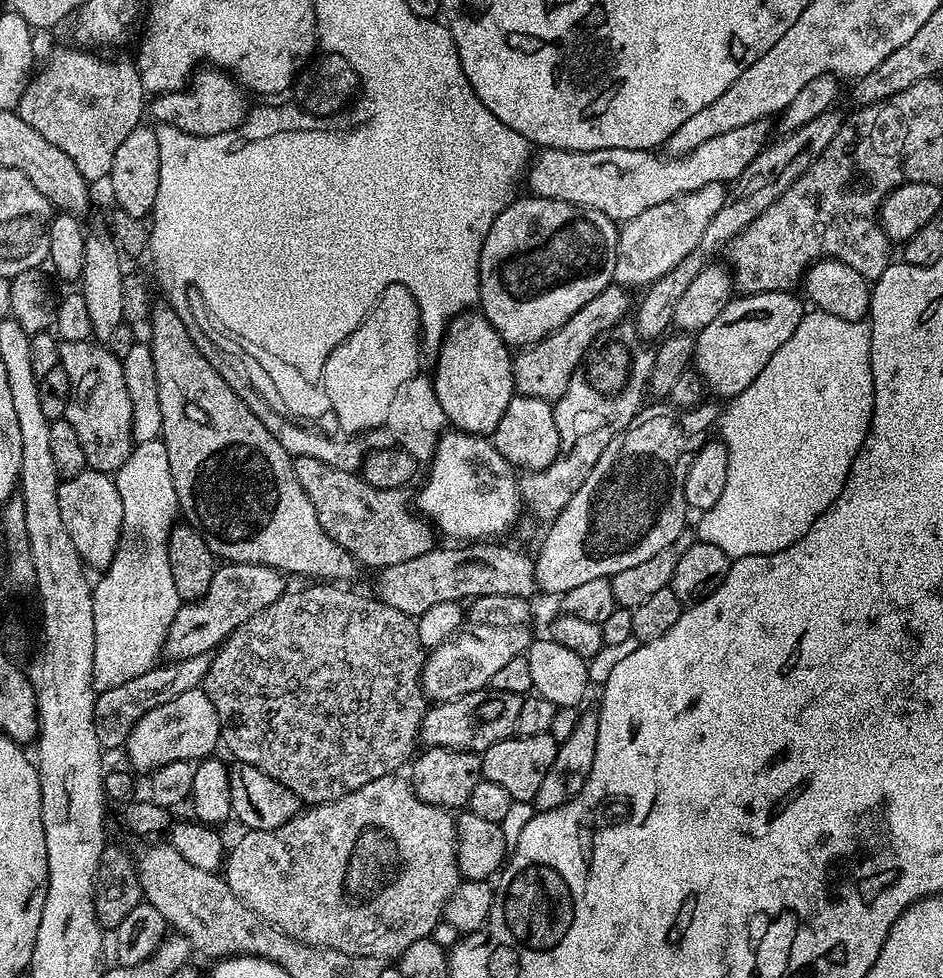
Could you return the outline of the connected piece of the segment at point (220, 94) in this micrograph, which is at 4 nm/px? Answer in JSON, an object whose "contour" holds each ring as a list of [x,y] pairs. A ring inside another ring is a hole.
{"contour":[[[204,66],[193,75],[190,83],[181,88],[179,92],[165,92],[157,95],[151,101],[150,116],[156,119],[157,125],[169,124],[186,134],[195,136],[213,136],[234,130],[250,111],[249,97],[245,89],[236,83],[236,79],[227,72]],[[245,96],[245,97],[244,97]]]}

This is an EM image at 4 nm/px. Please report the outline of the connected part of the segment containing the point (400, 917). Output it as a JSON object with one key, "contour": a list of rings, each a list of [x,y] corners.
{"contour":[[[393,774],[374,778],[374,782],[366,782],[366,786],[342,798],[305,807],[290,822],[274,830],[245,831],[243,833],[245,836],[233,848],[231,845],[222,868],[222,875],[227,880],[230,890],[234,890],[237,898],[267,924],[272,924],[279,932],[284,932],[290,938],[301,940],[304,944],[312,944],[316,948],[338,950],[342,954],[351,956],[398,958],[406,950],[406,946],[414,946],[414,942],[429,939],[435,933],[432,931],[435,930],[436,923],[438,925],[441,923],[448,899],[455,894],[462,883],[456,861],[456,822],[449,809],[423,804],[418,794],[414,794],[411,783],[405,777],[403,780],[402,777],[403,775]]]}

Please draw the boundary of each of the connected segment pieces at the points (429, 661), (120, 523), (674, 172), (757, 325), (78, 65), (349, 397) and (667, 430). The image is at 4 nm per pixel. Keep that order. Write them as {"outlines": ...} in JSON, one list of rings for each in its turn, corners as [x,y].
{"outlines":[[[[472,624],[470,630],[461,631],[451,636],[446,642],[442,642],[437,648],[431,649],[425,655],[424,668],[420,672],[420,685],[424,688],[424,695],[429,701],[453,700],[462,698],[462,694],[477,692],[491,685],[494,674],[502,670],[509,662],[527,653],[534,639],[533,633],[528,633],[525,626],[486,626],[485,624]]],[[[91,470],[74,474],[74,478],[69,480],[61,479],[58,486],[58,511],[62,514],[66,534],[70,534],[70,542],[74,542],[74,550],[78,550],[85,565],[89,569],[109,568],[116,556],[116,549],[121,547],[124,528],[122,494],[118,494],[115,479],[107,472]]],[[[771,119],[755,120],[754,122],[746,122],[746,126],[737,126],[735,130],[729,130],[727,134],[718,134],[718,138],[710,138],[710,142],[702,142],[702,146],[698,146],[698,150],[690,150],[689,152],[672,155],[663,154],[656,150],[622,150],[621,148],[599,148],[598,150],[558,150],[557,148],[545,148],[537,151],[531,157],[530,163],[526,169],[526,188],[528,184],[528,192],[534,196],[541,196],[547,200],[561,200],[562,202],[570,202],[576,204],[579,208],[589,208],[590,210],[598,210],[598,214],[606,214],[606,218],[617,222],[623,222],[630,218],[638,218],[638,214],[642,214],[642,210],[650,210],[650,206],[658,206],[658,202],[670,202],[670,198],[681,196],[682,194],[690,194],[694,190],[702,190],[702,186],[707,184],[723,184],[734,182],[746,170],[746,166],[750,166],[750,162],[754,162],[754,158],[758,158],[758,154],[763,152],[770,143],[770,137],[774,124]]],[[[749,292],[737,295],[718,313],[718,318],[710,322],[710,326],[695,333],[694,369],[709,393],[735,398],[742,394],[742,390],[746,390],[746,386],[750,386],[750,382],[754,382],[754,378],[758,378],[758,374],[762,374],[762,366],[766,366],[766,362],[770,362],[770,358],[782,350],[782,345],[788,341],[790,334],[794,334],[794,330],[798,330],[800,319],[806,315],[806,308],[800,305],[801,297],[797,296],[792,292]]],[[[80,46],[60,48],[48,60],[48,65],[37,71],[24,85],[24,93],[18,105],[18,115],[26,126],[38,130],[46,142],[54,142],[58,150],[64,151],[74,161],[74,166],[82,170],[89,182],[111,177],[114,153],[122,146],[130,130],[141,127],[140,115],[146,112],[146,93],[140,81],[140,71],[131,59],[103,60],[92,50]]],[[[401,284],[386,286],[368,317],[358,326],[358,330],[346,337],[339,349],[330,353],[327,359],[328,393],[334,412],[339,415],[345,426],[345,433],[362,433],[383,425],[390,410],[390,402],[394,402],[403,384],[417,375],[419,368],[416,367],[421,367],[421,364],[420,308],[416,305],[414,294],[410,294],[410,290]]],[[[667,402],[652,403],[641,408],[640,413],[616,433],[610,446],[602,450],[602,458],[594,462],[594,470],[590,470],[586,482],[578,486],[578,494],[574,494],[574,498],[566,502],[562,514],[547,525],[548,533],[540,544],[540,553],[534,556],[536,586],[541,593],[549,592],[553,598],[559,598],[585,582],[594,582],[594,578],[609,579],[654,557],[687,529],[686,514],[689,515],[690,509],[684,493],[686,474],[696,451],[713,435],[722,408],[709,402],[695,408],[675,408]]]]}

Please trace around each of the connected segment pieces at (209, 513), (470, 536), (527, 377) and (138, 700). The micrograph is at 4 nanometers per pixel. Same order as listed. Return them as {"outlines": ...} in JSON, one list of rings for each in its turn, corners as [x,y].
{"outlines":[[[[160,306],[153,307],[146,321],[146,329],[148,328],[149,337],[147,336],[147,339],[151,343],[152,353],[154,354],[154,374],[158,377],[158,402],[162,406],[162,430],[160,431],[160,436],[162,437],[164,445],[166,446],[166,458],[170,462],[170,474],[174,478],[176,503],[179,511],[182,513],[183,519],[187,521],[187,523],[191,524],[198,534],[202,534],[202,538],[206,542],[206,546],[210,546],[210,550],[221,561],[231,562],[234,564],[265,564],[271,568],[277,568],[279,572],[283,572],[285,574],[291,574],[291,572],[293,572],[293,574],[296,576],[312,576],[308,578],[315,578],[320,582],[352,582],[348,580],[355,578],[356,571],[358,571],[357,562],[349,552],[342,550],[342,546],[338,546],[338,542],[334,542],[330,539],[330,537],[326,534],[326,530],[322,530],[322,522],[318,522],[318,514],[314,510],[314,502],[310,502],[310,498],[306,494],[306,490],[302,490],[302,482],[298,482],[298,474],[294,474],[294,466],[292,465],[294,457],[292,453],[287,452],[281,443],[278,442],[278,439],[274,438],[274,435],[270,434],[270,431],[266,430],[266,427],[263,426],[262,422],[258,420],[258,416],[254,414],[254,412],[250,410],[248,406],[246,406],[246,402],[242,402],[242,398],[238,398],[235,387],[229,385],[226,382],[226,378],[222,378],[222,374],[218,372],[216,366],[211,365],[206,356],[202,354],[202,350],[198,350],[198,346],[194,346],[194,341],[192,338],[190,338],[190,330],[186,330],[186,322],[182,322],[182,318],[178,318],[178,314],[171,306],[163,307],[164,308],[160,308]]],[[[445,431],[427,468],[428,481],[421,486],[420,497],[414,500],[414,504],[421,517],[427,520],[428,516],[427,523],[441,537],[449,536],[452,539],[449,541],[452,542],[484,542],[489,538],[500,538],[500,535],[510,531],[515,526],[516,519],[522,516],[517,473],[512,465],[506,462],[506,458],[498,454],[491,439],[475,436],[469,432]]],[[[613,282],[606,290],[602,290],[602,294],[598,294],[598,298],[590,298],[590,302],[586,302],[586,306],[582,306],[582,310],[578,310],[578,314],[574,314],[574,318],[570,318],[558,330],[536,344],[521,347],[512,362],[515,391],[521,396],[555,402],[564,393],[566,386],[570,386],[574,370],[578,370],[584,355],[592,349],[593,342],[607,328],[621,323],[627,317],[624,316],[627,312],[629,315],[634,300],[628,296],[631,296],[629,289]]],[[[191,656],[185,660],[172,663],[160,662],[155,668],[146,670],[146,674],[138,674],[138,678],[130,678],[130,682],[122,682],[122,686],[107,688],[99,693],[94,706],[94,726],[101,749],[123,749],[128,743],[128,735],[133,726],[150,710],[178,698],[178,694],[186,694],[186,690],[194,690],[203,685],[210,660],[208,656]]]]}

